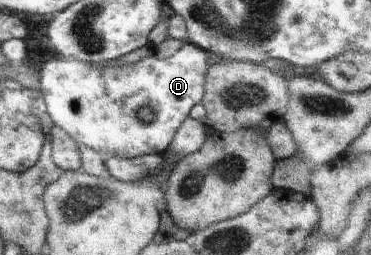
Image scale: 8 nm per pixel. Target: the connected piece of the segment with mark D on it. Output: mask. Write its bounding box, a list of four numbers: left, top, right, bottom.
[39,43,209,158]

